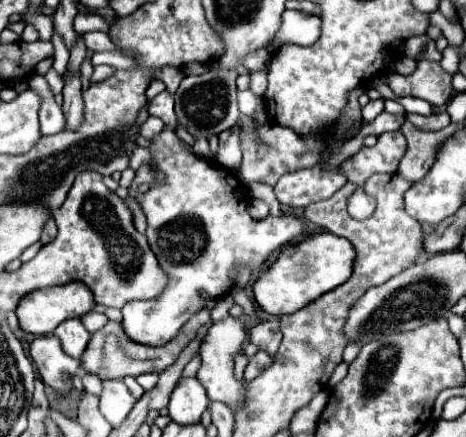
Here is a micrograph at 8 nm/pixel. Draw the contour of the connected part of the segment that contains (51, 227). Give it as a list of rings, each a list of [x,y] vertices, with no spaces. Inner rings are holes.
[[[48,217],[48,221],[44,223],[44,227],[42,227],[42,237],[40,237],[40,243],[42,245],[46,245],[46,243],[50,243],[52,239],[54,239],[54,235],[58,233],[58,229],[56,229],[56,223],[54,223],[54,217]]]

